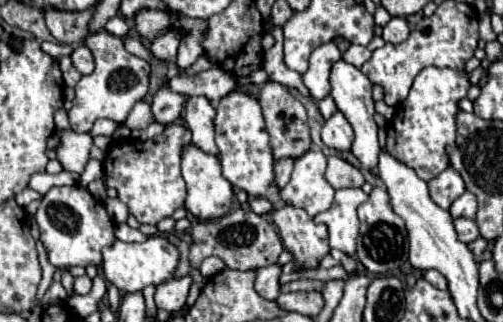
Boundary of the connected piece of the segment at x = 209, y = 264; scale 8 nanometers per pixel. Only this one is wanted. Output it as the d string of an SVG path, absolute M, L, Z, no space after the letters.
M216 256L206 258L206 260L202 262L202 266L200 266L200 274L202 274L204 278L210 278L210 276L214 276L214 274L220 270L220 266L222 266L222 260L218 260Z

